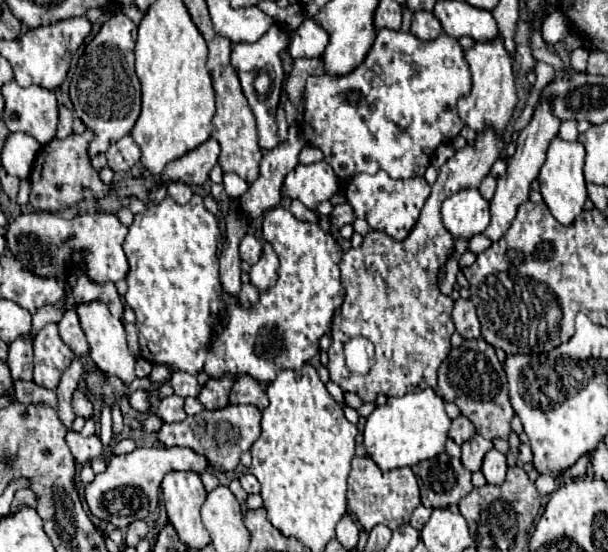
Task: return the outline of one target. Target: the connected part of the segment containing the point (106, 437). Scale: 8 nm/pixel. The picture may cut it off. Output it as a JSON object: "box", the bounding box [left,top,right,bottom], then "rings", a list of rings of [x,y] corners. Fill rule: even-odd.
{"box":[99,403,112,448],"rings":[[[104,403],[101,408],[101,434],[99,436],[105,448],[112,443],[112,424],[111,406]]]}

